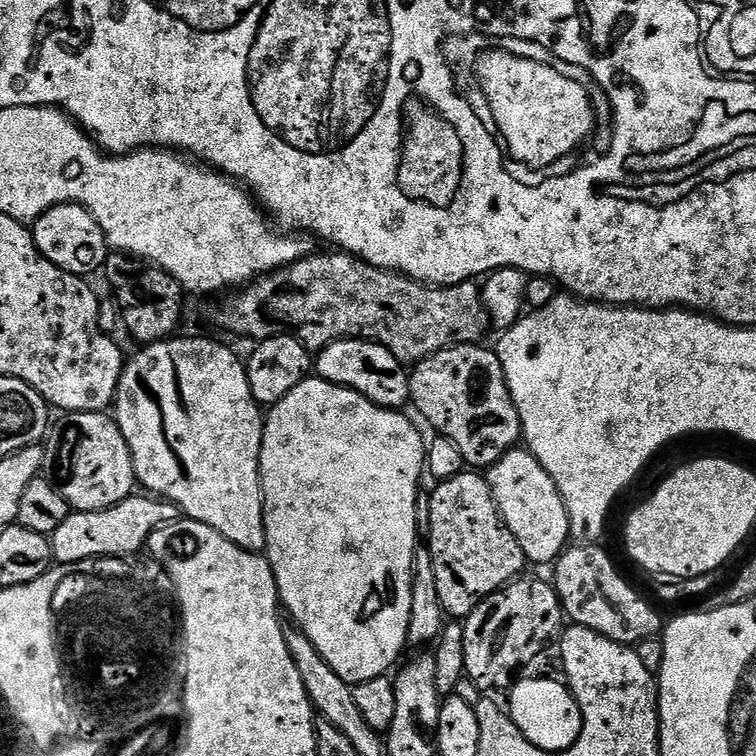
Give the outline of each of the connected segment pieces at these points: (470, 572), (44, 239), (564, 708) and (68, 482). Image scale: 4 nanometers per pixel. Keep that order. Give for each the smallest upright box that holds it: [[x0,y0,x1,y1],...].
[[426,470,526,618],[30,204,110,277],[506,678,584,754],[50,412,138,512]]

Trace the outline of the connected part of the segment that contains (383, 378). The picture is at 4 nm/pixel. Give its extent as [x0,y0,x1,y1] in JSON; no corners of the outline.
[314,340,412,409]

